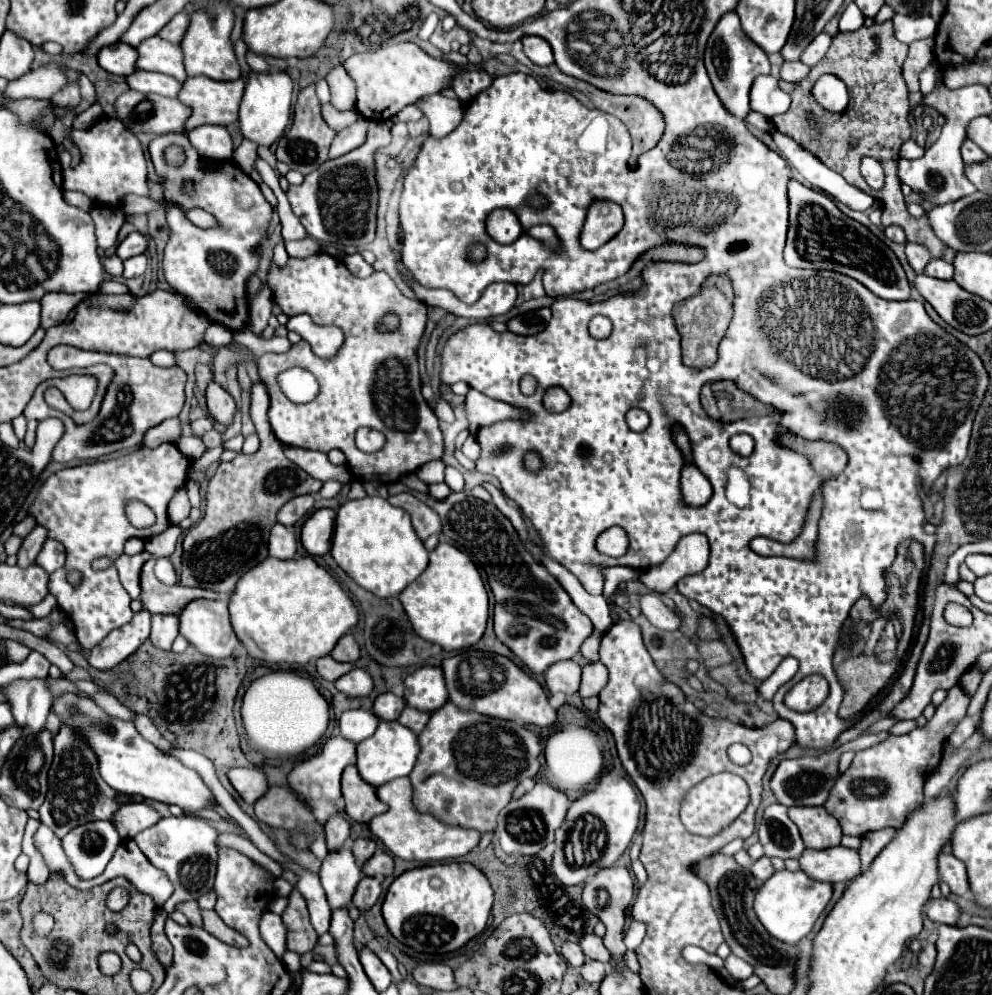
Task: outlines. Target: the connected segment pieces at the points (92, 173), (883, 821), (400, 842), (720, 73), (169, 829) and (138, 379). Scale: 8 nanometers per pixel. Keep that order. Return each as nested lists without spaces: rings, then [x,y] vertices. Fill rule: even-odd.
[[[102,117],[88,129],[64,127],[60,119],[54,121],[54,131],[50,131],[56,143],[64,143],[70,139],[82,153],[82,163],[74,169],[64,171],[64,189],[80,191],[88,195],[94,203],[108,207],[118,207],[122,197],[128,193],[148,195],[146,187],[146,157],[142,153],[142,145],[134,133],[126,131],[124,123],[116,117]]]
[[[956,685],[948,691],[946,701],[936,709],[934,717],[928,719],[924,727],[912,729],[900,737],[888,737],[870,749],[856,753],[852,765],[840,775],[824,805],[826,811],[838,819],[844,835],[862,837],[868,831],[884,827],[898,829],[904,823],[906,815],[924,801],[922,785],[940,763],[944,741],[966,715],[968,703],[970,697]]]
[[[398,777],[386,785],[378,787],[378,797],[388,803],[388,811],[384,815],[378,815],[370,821],[372,833],[388,847],[388,851],[400,859],[408,861],[446,861],[464,857],[468,851],[472,851],[478,841],[480,833],[474,829],[462,829],[454,825],[446,825],[438,821],[434,815],[420,813],[412,803],[412,783],[410,777]]]
[[[734,11],[726,13],[718,21],[714,33],[708,39],[704,63],[706,63],[710,81],[714,85],[714,91],[718,95],[718,99],[722,101],[722,105],[726,109],[730,109],[734,117],[746,119],[746,115],[750,113],[750,97],[748,97],[750,87],[752,87],[752,83],[758,75],[768,75],[770,73],[770,61],[768,61],[768,55],[754,41],[750,41],[746,37],[746,33],[740,27],[740,19]]]
[[[182,815],[182,817],[164,817],[162,823],[148,827],[138,833],[134,841],[140,851],[150,859],[150,863],[168,873],[174,885],[174,899],[180,901],[196,901],[206,895],[214,885],[216,861],[218,861],[218,829],[214,829],[206,819]]]
[[[58,345],[48,351],[48,363],[56,369],[70,369],[70,367],[90,367],[96,363],[110,365],[114,369],[112,383],[108,385],[106,397],[102,399],[102,407],[94,421],[76,425],[68,415],[50,409],[44,400],[44,392],[48,387],[47,381],[42,382],[34,392],[32,401],[28,403],[24,415],[28,419],[28,431],[24,437],[24,445],[28,449],[34,447],[34,435],[36,427],[46,417],[58,417],[66,425],[66,435],[58,441],[54,447],[52,459],[58,463],[70,463],[70,461],[82,461],[82,459],[96,459],[114,451],[134,451],[140,441],[144,439],[146,431],[158,423],[162,423],[168,417],[180,415],[184,407],[184,385],[186,385],[186,373],[180,367],[160,369],[150,359],[140,357],[126,357],[126,355],[110,355],[110,353],[92,353],[82,351],[70,345]],[[156,407],[156,411],[154,411]],[[62,453],[62,455],[60,455]]]

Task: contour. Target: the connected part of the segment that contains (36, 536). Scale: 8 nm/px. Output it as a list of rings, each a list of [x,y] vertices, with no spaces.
[[[40,525],[34,527],[34,531],[24,539],[24,543],[22,543],[20,551],[18,551],[18,561],[16,561],[16,565],[22,567],[22,569],[34,565],[34,559],[36,559],[36,555],[40,553],[44,541],[46,541],[46,529],[42,529]]]

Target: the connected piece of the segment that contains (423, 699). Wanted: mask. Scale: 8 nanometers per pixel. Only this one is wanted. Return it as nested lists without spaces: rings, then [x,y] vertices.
[[[420,667],[418,671],[406,677],[404,685],[404,699],[414,709],[432,713],[448,701],[448,689],[440,667]]]

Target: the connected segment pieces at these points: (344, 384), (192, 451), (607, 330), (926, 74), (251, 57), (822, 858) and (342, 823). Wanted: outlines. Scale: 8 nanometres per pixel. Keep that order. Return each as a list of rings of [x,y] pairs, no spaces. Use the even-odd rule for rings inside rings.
[[[318,253],[308,259],[288,259],[284,269],[278,269],[276,265],[270,267],[268,271],[268,283],[274,291],[274,301],[281,308],[283,313],[308,313],[316,325],[336,325],[344,331],[346,341],[340,349],[340,353],[334,359],[320,359],[312,353],[308,341],[301,340],[296,345],[292,345],[290,351],[284,353],[266,353],[258,359],[258,369],[260,369],[260,379],[264,381],[270,398],[270,409],[268,409],[268,419],[272,425],[272,431],[276,437],[294,447],[304,447],[304,449],[316,449],[322,453],[328,453],[330,449],[340,449],[346,459],[350,471],[360,479],[360,481],[370,481],[378,479],[382,483],[394,483],[402,475],[416,471],[422,467],[426,461],[440,459],[444,453],[444,443],[442,443],[442,431],[438,427],[438,419],[432,411],[432,407],[426,403],[422,397],[422,381],[420,381],[420,367],[418,367],[418,343],[420,337],[424,335],[426,329],[426,305],[416,299],[404,297],[394,281],[384,273],[384,271],[374,271],[370,277],[360,279],[354,277],[342,261],[330,257],[328,253]],[[393,313],[399,317],[400,327],[394,333],[380,333],[376,329],[376,319],[380,315]],[[288,367],[304,367],[310,373],[316,375],[320,383],[320,395],[306,405],[294,405],[288,403],[277,383],[277,376],[286,371]],[[358,427],[374,427],[378,429],[384,437],[386,443],[380,451],[376,453],[362,453],[356,443],[354,443],[354,433]],[[364,469],[376,469],[380,473],[360,473]]]
[[[180,437],[176,445],[182,447],[182,451],[186,451],[186,455],[192,455],[194,459],[202,457],[204,451],[206,451],[206,447],[204,447],[200,437]]]
[[[598,315],[592,318],[589,323],[589,332],[595,338],[606,338],[610,335],[611,331],[612,323],[607,317]]]
[[[928,65],[922,73],[920,73],[920,91],[922,93],[930,93],[936,85],[936,69],[934,65]]]
[[[246,51],[246,63],[254,69],[254,71],[268,71],[268,63],[264,61],[264,57],[256,55],[254,51]]]
[[[842,845],[814,851],[806,849],[800,857],[802,871],[812,879],[838,883],[838,881],[852,881],[860,875],[860,857],[858,851],[846,849]]]
[[[342,813],[332,815],[332,817],[326,821],[324,831],[326,831],[328,849],[330,849],[330,851],[334,851],[334,849],[342,847],[342,843],[346,845],[348,835],[350,835],[350,821],[348,821]]]

